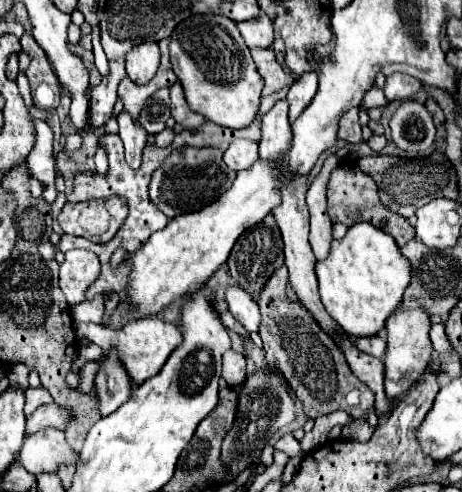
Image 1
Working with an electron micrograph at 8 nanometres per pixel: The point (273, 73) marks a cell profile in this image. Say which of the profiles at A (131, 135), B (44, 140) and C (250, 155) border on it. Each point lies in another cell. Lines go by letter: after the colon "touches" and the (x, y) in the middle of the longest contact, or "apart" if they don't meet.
A: apart
B: apart
C: apart

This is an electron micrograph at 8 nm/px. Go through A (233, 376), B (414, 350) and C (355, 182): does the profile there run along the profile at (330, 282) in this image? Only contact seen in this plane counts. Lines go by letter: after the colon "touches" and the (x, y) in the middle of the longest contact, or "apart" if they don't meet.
A: apart
B: touches (386, 319)
C: touches (379, 229)

